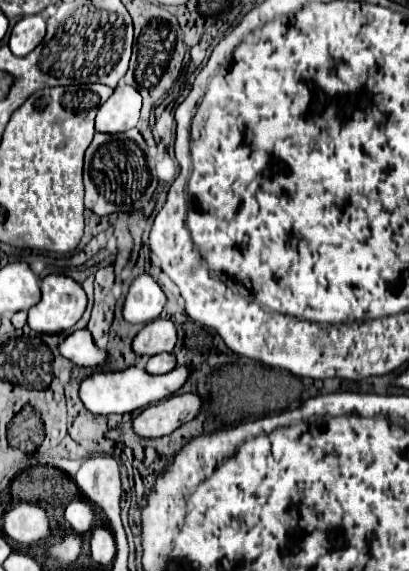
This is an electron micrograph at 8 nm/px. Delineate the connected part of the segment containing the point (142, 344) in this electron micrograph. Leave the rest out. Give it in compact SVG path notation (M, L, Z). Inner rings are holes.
M156 319L148 323L132 341L132 351L136 355L158 355L158 353L172 353L176 345L176 327L172 321Z

